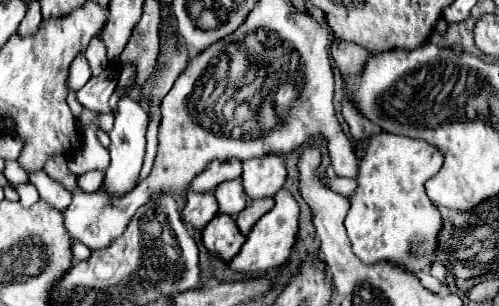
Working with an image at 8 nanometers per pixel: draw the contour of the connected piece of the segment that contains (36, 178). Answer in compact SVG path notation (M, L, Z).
M30 173L30 183L36 185L40 197L54 209L64 211L72 201L72 195L58 181L50 179L46 173Z

